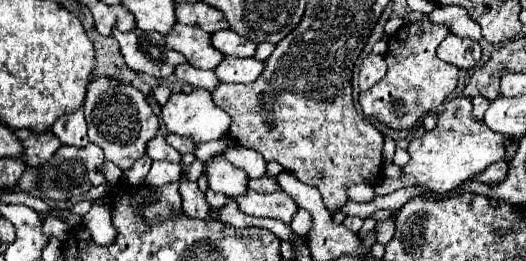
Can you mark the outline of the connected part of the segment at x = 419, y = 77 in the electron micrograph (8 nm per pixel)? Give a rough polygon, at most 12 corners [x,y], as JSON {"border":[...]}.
{"border":[[448,27],[398,29],[386,77],[360,93],[364,115],[412,129],[454,93],[458,67],[436,57]]}

